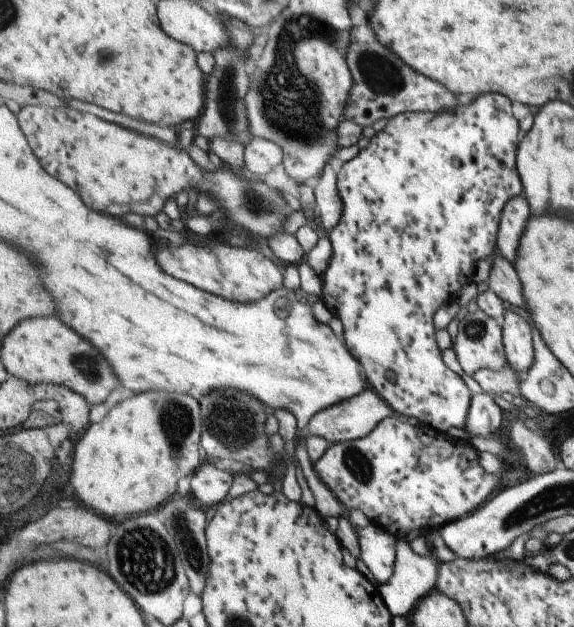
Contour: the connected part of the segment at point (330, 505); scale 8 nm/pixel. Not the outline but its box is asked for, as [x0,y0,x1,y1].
[296,433,348,518]

